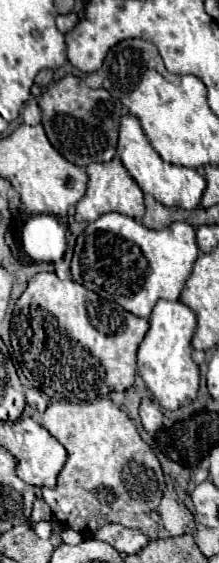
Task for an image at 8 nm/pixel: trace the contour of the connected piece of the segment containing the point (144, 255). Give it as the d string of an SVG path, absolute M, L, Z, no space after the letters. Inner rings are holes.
M110 212L78 236L72 278L106 300L114 300L134 316L148 318L158 300L178 300L198 258L196 232L186 222L174 222L164 230L148 230L130 216Z

